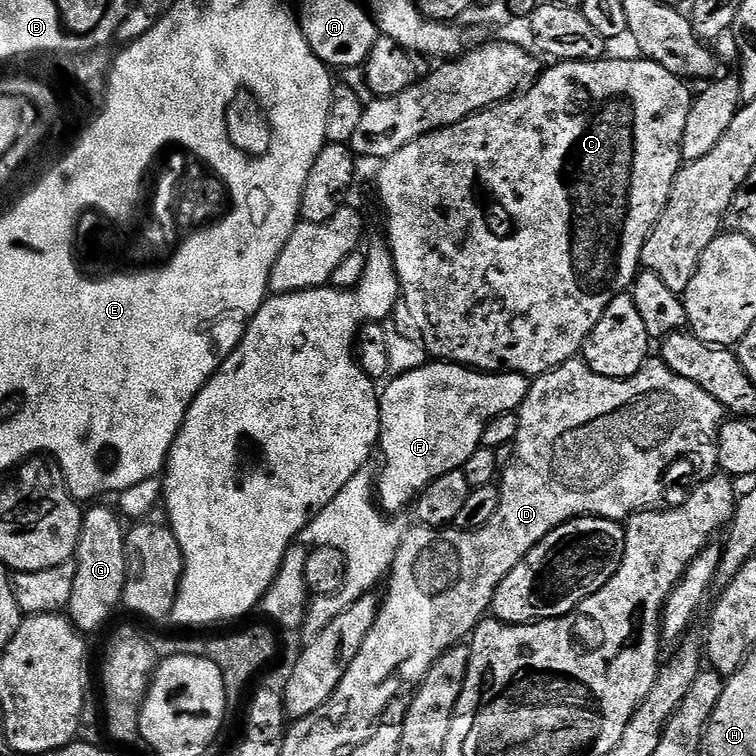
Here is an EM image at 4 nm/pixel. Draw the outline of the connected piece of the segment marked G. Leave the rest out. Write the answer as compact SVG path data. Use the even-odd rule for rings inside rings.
M92 506L84 512L84 521L82 522L82 530L80 531L80 544L76 547L76 554L74 557L74 563L76 565L76 573L74 574L74 591L70 593L70 602L68 603L66 609L66 615L69 620L71 620L73 626L78 629L81 633L89 634L88 632L96 632L108 619L112 616L112 611L117 607L121 607L122 601L124 599L124 587L126 586L126 542L124 537L126 535L126 524L122 519L122 516L115 507L111 508L96 508L100 506Z

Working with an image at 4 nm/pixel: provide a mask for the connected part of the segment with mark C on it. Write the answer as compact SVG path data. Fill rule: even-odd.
M643 58L635 59L561 60L553 63L551 65L553 68L548 68L545 72L543 69L527 87L517 92L515 96L510 96L507 100L500 101L500 103L493 105L492 108L483 108L480 112L473 113L472 116L468 116L457 124L451 124L445 128L428 132L422 138L418 138L414 142L402 146L402 150L398 150L393 156L384 157L382 163L379 165L379 168L381 167L380 173L376 176L376 192L380 195L380 204L384 207L385 218L388 219L388 237L386 237L386 243L392 252L394 266L398 274L402 308L404 304L409 318L416 323L417 330L421 332L419 335L422 337L424 347L428 350L429 357L435 358L440 362L462 364L481 372L495 373L499 366L501 369L510 372L520 372L523 376L529 378L541 376L558 366L562 366L568 360L577 359L583 353L584 344L590 338L594 326L598 326L602 314L606 314L606 306L610 306L610 302L614 302L616 296L627 293L631 289L642 268L640 263L642 246L646 246L646 238L654 230L658 218L666 210L666 202L670 198L672 183L676 175L680 173L682 167L682 157L680 155L682 134L686 130L686 118L690 118L690 110L692 109L692 101L694 99L694 92L688 89L691 87L681 77L670 74L670 70L666 70L666 66L658 66L658 62L654 62L653 60L645 60Z

